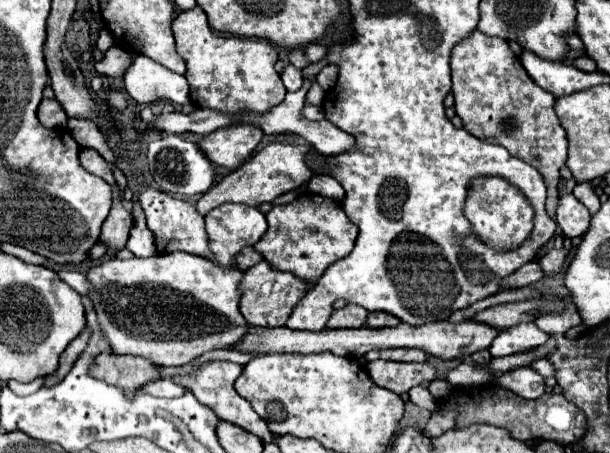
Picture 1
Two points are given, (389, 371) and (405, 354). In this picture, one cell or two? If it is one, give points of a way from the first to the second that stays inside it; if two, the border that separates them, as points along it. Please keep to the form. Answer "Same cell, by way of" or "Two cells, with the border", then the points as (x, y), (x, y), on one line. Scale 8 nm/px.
Two cells, with the border (364, 363), (373, 362), (376, 360), (389, 360), (394, 362), (407, 363), (420, 363), (428, 361)

